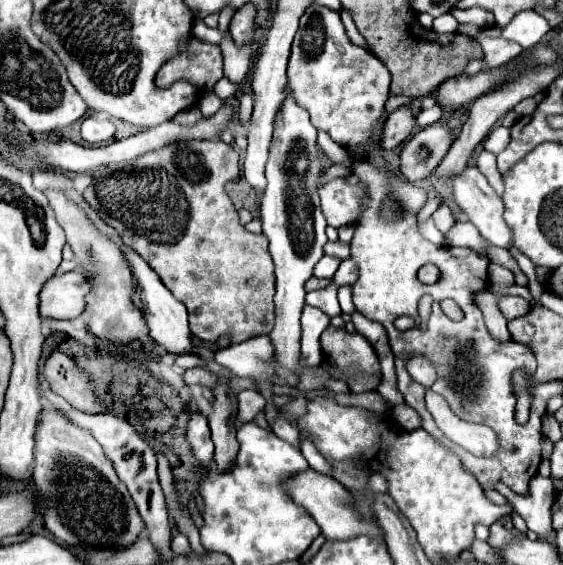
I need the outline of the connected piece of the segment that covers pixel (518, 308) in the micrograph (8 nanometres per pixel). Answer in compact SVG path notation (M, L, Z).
M504 296L500 300L500 310L508 320L512 320L512 318L524 316L530 310L530 304L520 296Z

